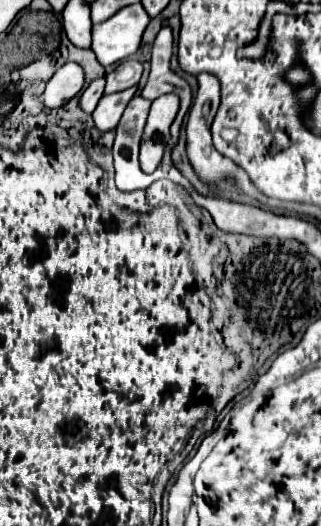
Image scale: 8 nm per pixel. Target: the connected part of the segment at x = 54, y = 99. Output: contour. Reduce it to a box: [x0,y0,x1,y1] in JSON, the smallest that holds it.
[43,63,85,109]

